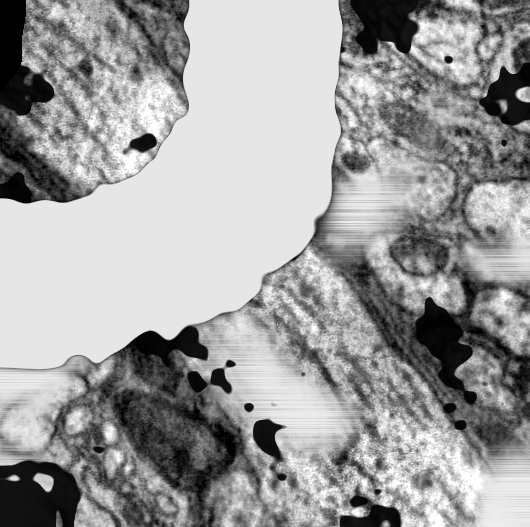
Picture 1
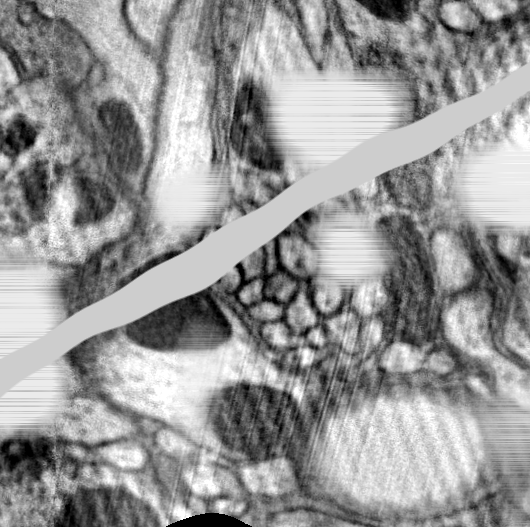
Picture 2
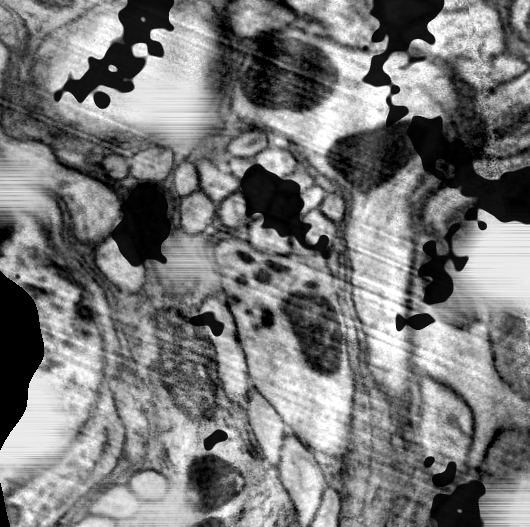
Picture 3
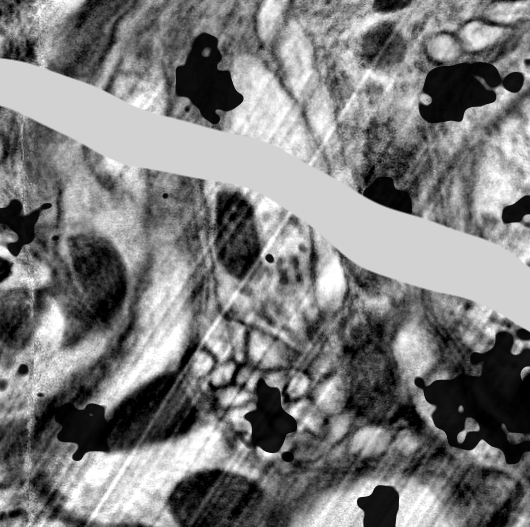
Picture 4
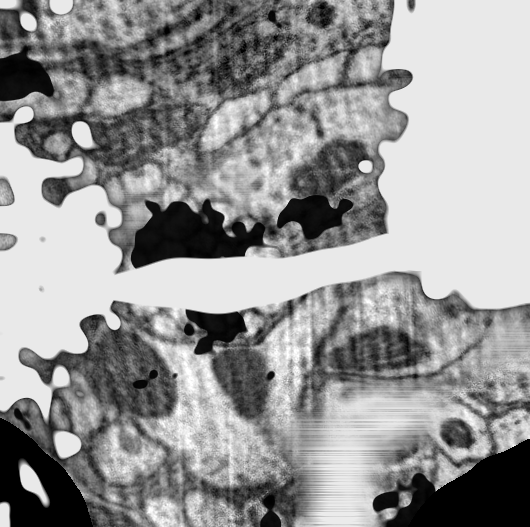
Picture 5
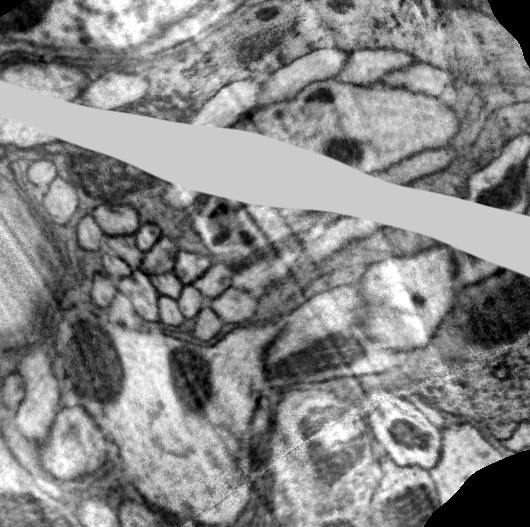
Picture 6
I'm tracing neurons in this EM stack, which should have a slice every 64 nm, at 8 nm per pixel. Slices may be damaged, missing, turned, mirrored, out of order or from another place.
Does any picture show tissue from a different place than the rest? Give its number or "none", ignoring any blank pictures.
1

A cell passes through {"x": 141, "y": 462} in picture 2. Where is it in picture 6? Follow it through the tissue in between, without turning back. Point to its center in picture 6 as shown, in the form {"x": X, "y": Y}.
{"x": 100, "y": 520}

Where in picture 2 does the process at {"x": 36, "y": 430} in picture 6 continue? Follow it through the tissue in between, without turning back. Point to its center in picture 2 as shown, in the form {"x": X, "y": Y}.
{"x": 276, "y": 477}

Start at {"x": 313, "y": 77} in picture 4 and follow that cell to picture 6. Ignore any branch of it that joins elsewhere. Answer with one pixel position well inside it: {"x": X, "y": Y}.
{"x": 368, "y": 66}

